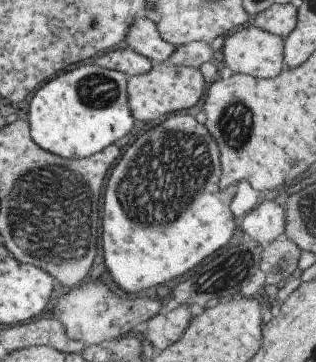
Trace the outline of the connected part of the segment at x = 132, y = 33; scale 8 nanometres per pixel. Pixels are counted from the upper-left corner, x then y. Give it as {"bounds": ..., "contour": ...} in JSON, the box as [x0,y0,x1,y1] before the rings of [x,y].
{"bounds":[123,17,175,64],"contour":[[[136,17],[131,22],[123,40],[126,42],[127,48],[144,55],[153,63],[166,64],[166,59],[175,49],[174,46],[160,39],[155,23],[144,17]]]}

